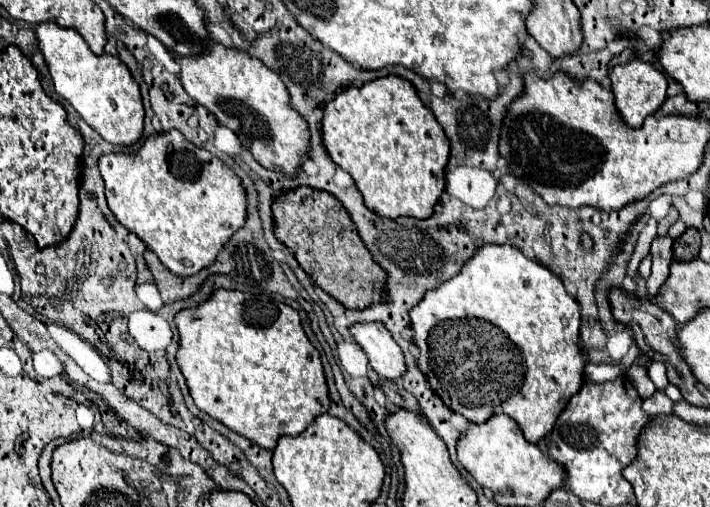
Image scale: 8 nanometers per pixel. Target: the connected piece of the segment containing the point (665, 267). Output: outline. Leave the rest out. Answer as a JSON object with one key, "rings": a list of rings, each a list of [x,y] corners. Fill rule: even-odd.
{"rings":[[[656,237],[652,243],[652,275],[646,281],[650,301],[656,301],[656,295],[664,281],[670,275],[670,263],[672,263],[672,239],[666,237]]]}

